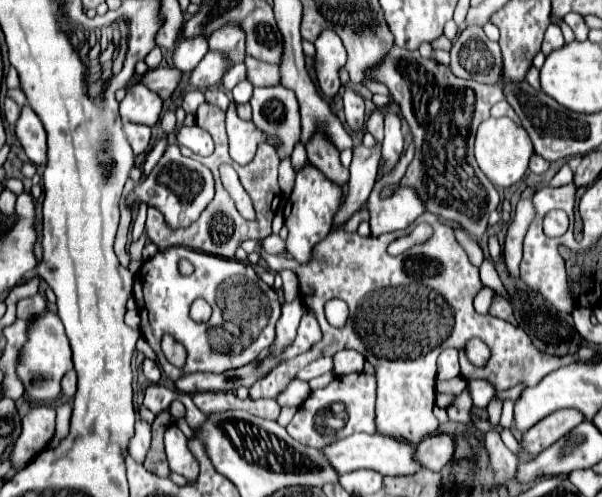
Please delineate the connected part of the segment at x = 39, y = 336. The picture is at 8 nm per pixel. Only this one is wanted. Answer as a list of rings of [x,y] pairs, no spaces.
[[[47,311],[45,315],[31,321],[31,325],[29,325],[29,341],[25,343],[25,347],[21,351],[21,357],[17,363],[17,375],[25,383],[25,393],[31,399],[51,401],[51,399],[57,399],[57,395],[61,393],[59,381],[71,369],[73,369],[71,347],[69,347],[69,339],[65,335],[63,323],[59,321],[59,317],[55,313]]]

